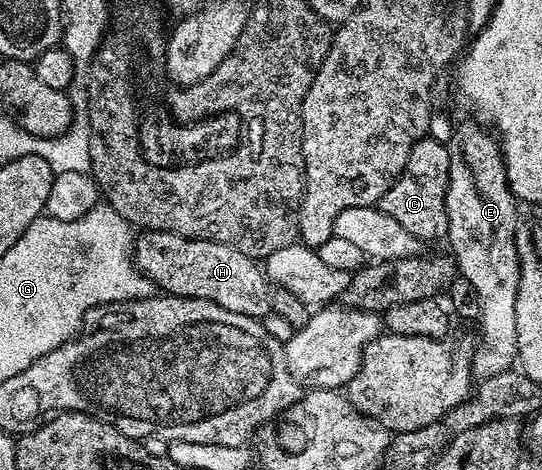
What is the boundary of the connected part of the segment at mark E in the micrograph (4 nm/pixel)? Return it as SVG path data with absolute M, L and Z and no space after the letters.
M471 123L460 125L450 140L449 158L451 171L447 193L448 248L455 257L460 276L470 280L480 297L478 317L483 337L483 349L473 355L472 369L478 380L485 380L512 368L516 362L515 299L517 299L520 267L516 251L516 230L521 224L519 203L506 179L504 154L498 140L483 129Z

